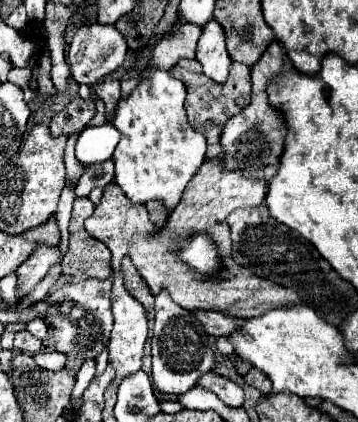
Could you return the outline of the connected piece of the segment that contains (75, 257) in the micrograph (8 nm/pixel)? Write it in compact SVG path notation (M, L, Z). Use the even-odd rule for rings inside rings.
M76 197L72 217L70 217L70 247L62 259L62 275L68 283L78 283L90 277L108 279L110 269L110 251L102 241L90 237L84 229L86 217L94 211L94 203L88 197Z

